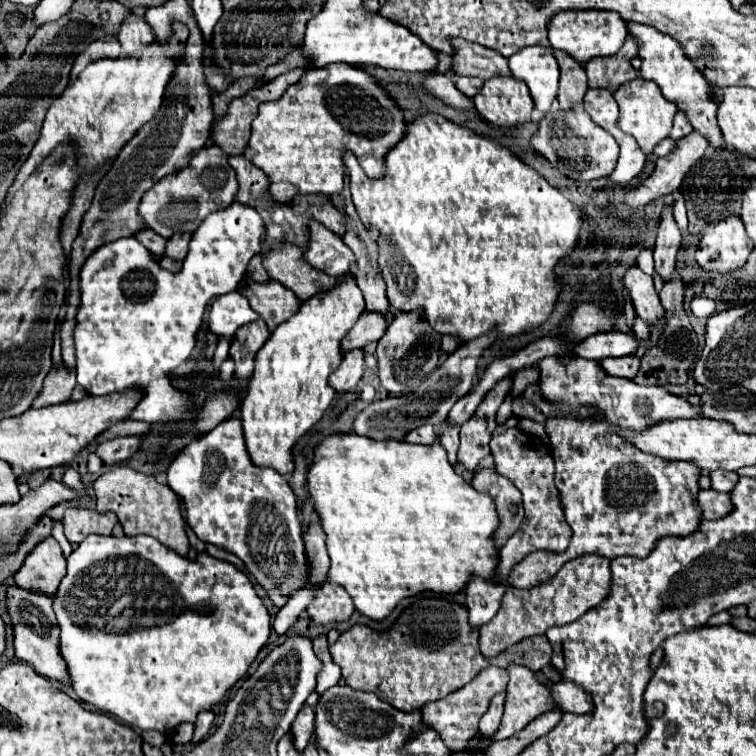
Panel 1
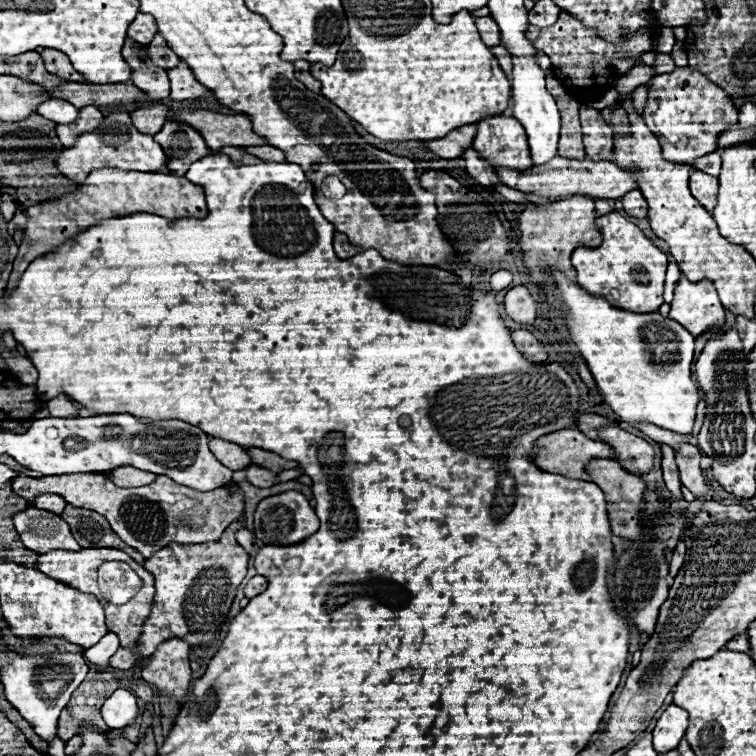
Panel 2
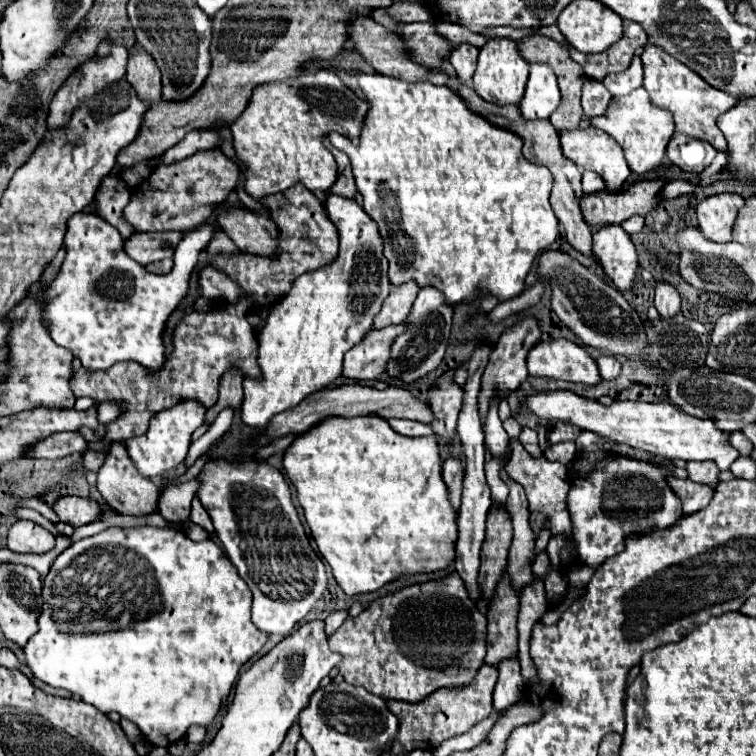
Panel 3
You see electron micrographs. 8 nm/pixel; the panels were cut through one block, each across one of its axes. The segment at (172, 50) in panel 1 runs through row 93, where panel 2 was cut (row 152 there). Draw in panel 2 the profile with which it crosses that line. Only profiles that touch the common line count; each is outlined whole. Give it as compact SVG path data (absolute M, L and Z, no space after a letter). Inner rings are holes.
M126 112L120 114L110 114L98 130L86 132L78 136L76 144L72 148L64 148L62 154L58 156L56 164L58 170L74 180L76 184L84 184L86 176L96 170L96 168L122 168L122 170L138 170L138 172L158 172L164 168L168 162L164 150L160 148L158 142L152 140L152 136L136 132L136 128L130 124L130 118ZM110 134L110 138L108 138Z

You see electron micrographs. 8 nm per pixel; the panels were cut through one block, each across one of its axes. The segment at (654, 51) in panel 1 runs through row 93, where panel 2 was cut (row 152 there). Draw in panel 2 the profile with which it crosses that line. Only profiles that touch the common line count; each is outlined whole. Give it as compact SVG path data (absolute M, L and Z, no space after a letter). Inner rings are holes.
M676 68L674 72L658 74L650 80L648 102L642 118L650 132L660 140L664 160L678 164L692 164L696 158L714 152L718 148L718 132L738 122L730 96L690 68Z

